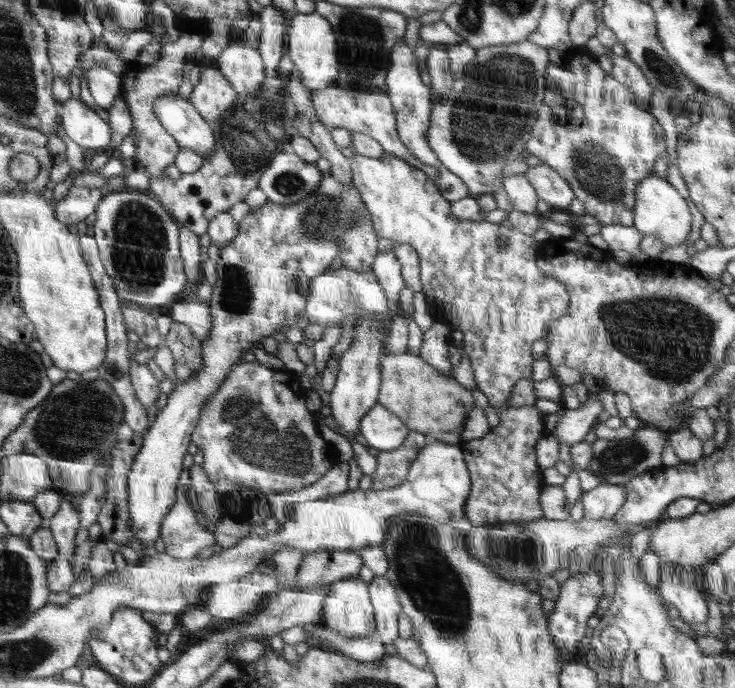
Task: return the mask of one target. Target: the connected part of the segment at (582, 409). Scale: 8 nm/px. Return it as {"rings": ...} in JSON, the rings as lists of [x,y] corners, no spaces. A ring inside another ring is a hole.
{"rings":[[[598,394],[585,396],[583,404],[574,410],[562,409],[555,429],[550,432],[561,444],[572,446],[585,440],[585,436],[598,422],[598,417],[604,411]]]}

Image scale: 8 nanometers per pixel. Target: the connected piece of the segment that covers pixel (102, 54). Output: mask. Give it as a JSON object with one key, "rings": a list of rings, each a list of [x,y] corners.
{"rings":[[[95,36],[92,47],[85,50],[80,55],[80,62],[78,66],[74,68],[74,72],[69,76],[69,85],[71,88],[71,96],[80,99],[80,79],[84,77],[92,68],[106,68],[112,70],[118,76],[124,75],[126,68],[128,68],[128,62],[121,60],[119,56],[116,56],[102,36]]]}

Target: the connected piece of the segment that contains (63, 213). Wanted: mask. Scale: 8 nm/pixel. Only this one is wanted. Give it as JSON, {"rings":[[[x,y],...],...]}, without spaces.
{"rings":[[[71,187],[68,194],[55,204],[55,215],[62,224],[78,224],[96,212],[104,195],[100,188]]]}

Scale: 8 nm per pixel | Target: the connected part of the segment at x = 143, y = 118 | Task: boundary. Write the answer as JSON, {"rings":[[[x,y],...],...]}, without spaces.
{"rings":[[[180,33],[178,41],[166,42],[163,45],[164,53],[156,63],[142,70],[140,74],[127,76],[124,80],[124,94],[129,106],[131,117],[133,118],[133,130],[138,134],[136,141],[136,155],[134,162],[140,170],[145,170],[148,177],[165,177],[165,168],[175,161],[176,154],[180,150],[180,145],[176,139],[160,124],[153,109],[153,102],[159,96],[176,95],[180,88],[180,83],[184,81],[184,68],[188,66],[185,62],[188,53],[194,54],[202,44],[203,36],[199,34]]]}

